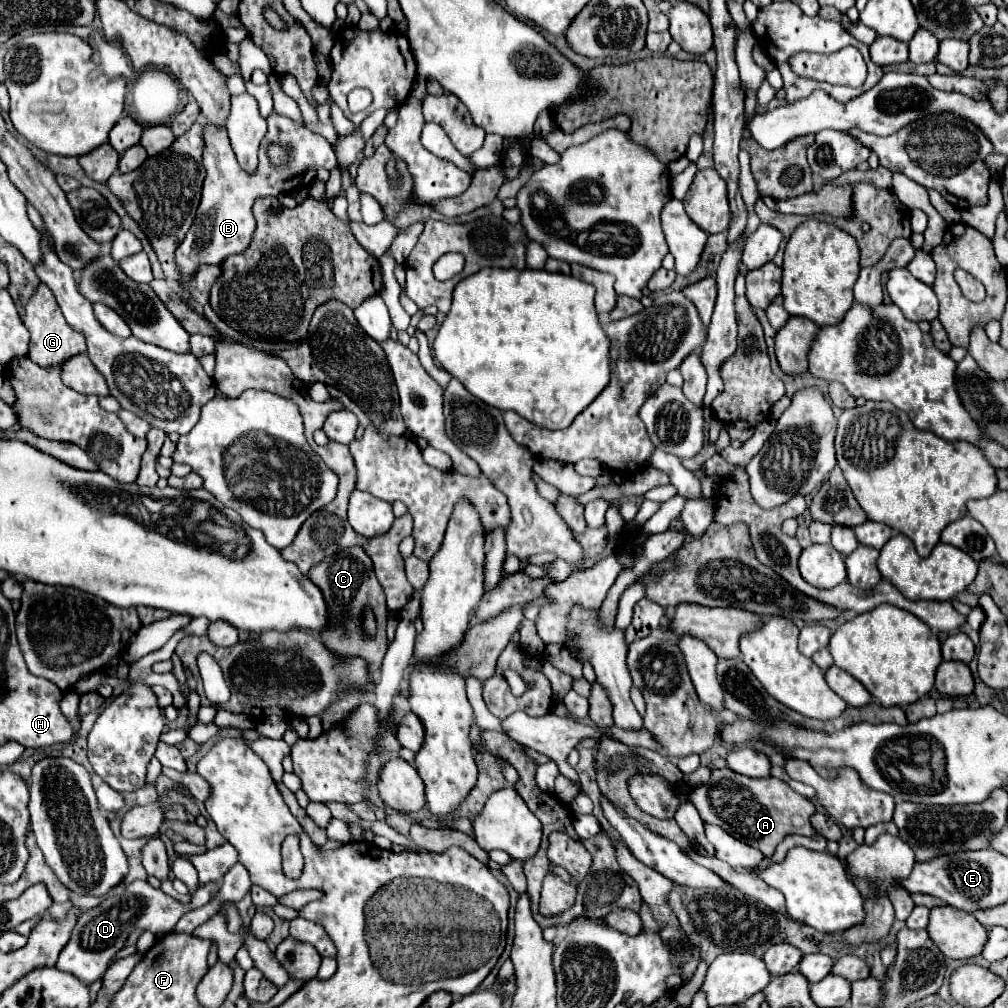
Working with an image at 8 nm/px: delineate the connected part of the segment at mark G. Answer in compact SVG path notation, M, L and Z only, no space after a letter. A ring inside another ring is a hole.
M40 283L36 287L36 293L28 299L26 303L26 315L24 315L24 325L30 331L30 351L28 357L38 363L40 367L58 367L62 365L68 357L84 353L84 337L80 337L80 333L76 333L66 321L64 315L60 313L60 307L56 305L56 299L52 297L52 291Z

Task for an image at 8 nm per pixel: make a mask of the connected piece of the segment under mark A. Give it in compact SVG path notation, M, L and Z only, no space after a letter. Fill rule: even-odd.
M728 767L714 769L708 783L690 789L688 799L694 803L704 823L720 825L726 833L730 833L738 841L746 841L748 845L760 849L766 857L772 857L776 845L790 833L806 837L814 835L810 815L816 809L812 801L792 791L784 781L776 777L752 779Z

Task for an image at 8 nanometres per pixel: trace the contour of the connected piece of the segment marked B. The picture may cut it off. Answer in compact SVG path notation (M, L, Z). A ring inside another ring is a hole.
M272 111L266 121L268 121L268 133L264 135L264 141L260 145L256 173L248 173L238 167L234 151L228 141L228 133L222 125L202 123L204 169L206 169L206 179L202 185L202 199L198 205L198 215L196 215L188 235L176 249L176 263L184 277L190 277L192 273L196 273L196 269L202 263L220 265L228 255L242 253L250 245L252 233L256 229L254 215L252 215L252 203L258 197L280 195L280 193L288 193L290 189L296 189L296 187L306 187L314 181L318 167L324 167L328 171L336 167L336 155L334 155L330 143L322 135L312 133L302 123L296 123L284 115L278 115L276 111ZM270 143L290 146L294 161L290 161L282 169L270 167L270 161L266 157L266 147Z

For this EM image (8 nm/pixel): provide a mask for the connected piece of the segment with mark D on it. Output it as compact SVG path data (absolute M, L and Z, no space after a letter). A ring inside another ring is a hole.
M134 881L130 885L120 885L98 907L84 911L80 915L68 945L62 949L58 957L56 967L60 971L76 975L84 983L98 981L106 973L108 961L124 947L124 941L130 935L130 931L148 929L154 935L170 933L186 911L190 911L190 905L184 905L168 897L164 891L150 887L148 881Z

